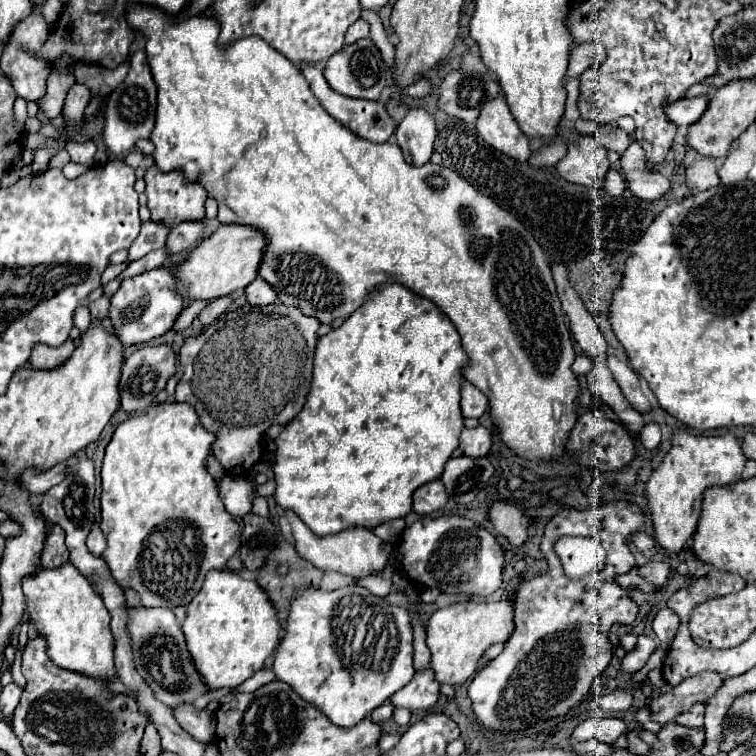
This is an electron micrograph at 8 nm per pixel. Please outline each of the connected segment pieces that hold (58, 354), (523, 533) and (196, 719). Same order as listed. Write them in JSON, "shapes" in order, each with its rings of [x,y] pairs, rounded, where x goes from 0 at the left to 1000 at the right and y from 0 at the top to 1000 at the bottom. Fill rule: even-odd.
{"shapes":[[[[89,448],[83,456],[78,459],[62,459],[62,456],[49,456],[41,467],[41,483],[46,488],[60,488],[67,491],[73,485],[78,485],[83,478],[91,475],[91,470],[99,464],[99,456],[94,448]]],[[[655,665],[647,676],[647,687],[657,705],[663,705],[676,721],[687,724],[697,713],[697,702],[702,694],[702,687],[687,676],[681,668],[673,665]]],[[[239,930],[229,938],[234,956],[263,983],[279,983],[284,975],[284,946],[258,938],[253,930]]]]}

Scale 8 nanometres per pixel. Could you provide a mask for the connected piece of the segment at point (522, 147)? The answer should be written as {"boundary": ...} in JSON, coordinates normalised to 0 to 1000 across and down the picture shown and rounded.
{"boundary":[[[657,126],[657,131],[649,131],[636,144],[636,152],[631,155],[631,176],[657,200],[684,210],[697,213],[700,200],[700,184],[687,171],[681,155],[673,147],[673,139],[665,126]]]}

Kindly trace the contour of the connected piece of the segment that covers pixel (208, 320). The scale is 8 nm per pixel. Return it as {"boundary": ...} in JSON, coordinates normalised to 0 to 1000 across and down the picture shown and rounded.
{"boundary":[[[303,390],[303,393],[290,393],[290,396],[279,398],[279,401],[263,414],[263,425],[266,425],[269,430],[279,430],[284,422],[290,422],[295,414],[300,414],[306,403],[308,403],[308,390]]]}

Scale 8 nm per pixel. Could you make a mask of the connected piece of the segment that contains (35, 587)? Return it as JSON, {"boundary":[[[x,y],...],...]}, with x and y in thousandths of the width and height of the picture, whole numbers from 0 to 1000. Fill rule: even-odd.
{"boundary":[[[94,745],[78,753],[54,753],[49,761],[30,769],[30,784],[36,790],[41,824],[46,835],[62,845],[65,872],[73,880],[134,901],[149,901],[155,896],[149,882],[152,845],[144,829],[144,808],[120,771]]]}

